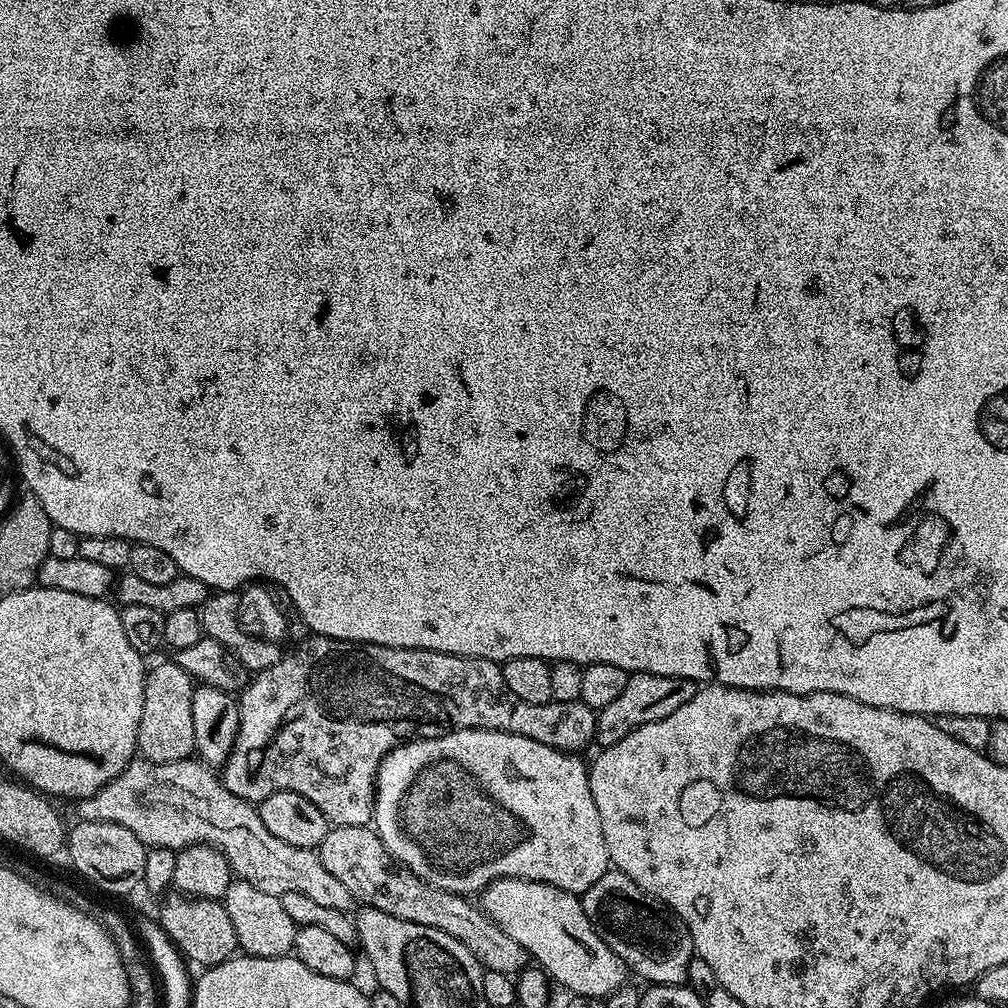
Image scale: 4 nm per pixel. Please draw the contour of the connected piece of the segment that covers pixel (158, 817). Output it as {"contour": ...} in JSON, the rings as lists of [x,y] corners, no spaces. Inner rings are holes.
{"contour":[[[143,758],[133,759],[122,770],[122,774],[118,774],[118,778],[114,778],[106,786],[102,786],[94,794],[83,797],[79,801],[80,804],[76,808],[77,817],[80,820],[89,820],[90,822],[114,822],[118,826],[126,826],[126,830],[130,830],[130,834],[134,834],[148,848],[171,848],[179,850],[181,848],[189,848],[191,844],[210,844],[216,848],[228,860],[228,864],[232,868],[233,873],[239,879],[247,882],[250,886],[258,886],[258,890],[266,890],[266,894],[274,894],[280,897],[282,894],[306,894],[306,898],[318,902],[318,906],[326,906],[326,910],[338,910],[339,912],[348,912],[351,904],[354,904],[354,898],[350,894],[350,890],[346,890],[346,886],[342,886],[342,882],[338,882],[338,878],[334,878],[330,874],[330,870],[326,870],[326,866],[322,866],[319,855],[311,848],[299,848],[298,846],[290,846],[290,842],[282,842],[282,838],[274,838],[274,834],[270,834],[270,830],[266,830],[265,824],[262,823],[259,811],[248,801],[238,798],[234,794],[230,794],[230,790],[226,790],[223,779],[219,775],[216,776],[209,765],[201,762],[196,758],[179,760],[178,762],[166,762],[165,764],[156,764],[153,760]]]}

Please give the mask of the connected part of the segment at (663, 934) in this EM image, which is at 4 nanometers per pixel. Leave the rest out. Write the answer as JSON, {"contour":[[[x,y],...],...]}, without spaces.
{"contour":[[[610,870],[582,893],[586,918],[594,930],[622,958],[633,973],[654,984],[684,984],[688,979],[688,967],[694,959],[690,930],[661,900],[654,899],[642,890],[626,874]]]}

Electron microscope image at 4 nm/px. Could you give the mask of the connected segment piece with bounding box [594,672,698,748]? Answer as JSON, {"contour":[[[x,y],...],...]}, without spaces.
{"contour":[[[649,672],[631,673],[620,697],[616,701],[610,702],[610,706],[596,712],[595,743],[600,748],[614,746],[614,742],[626,738],[626,734],[630,734],[638,726],[658,722],[662,718],[666,718],[666,714],[674,714],[674,710],[678,710],[678,706],[682,706],[685,702],[690,702],[690,698],[694,698],[697,690],[698,684],[694,680],[670,678]]]}

